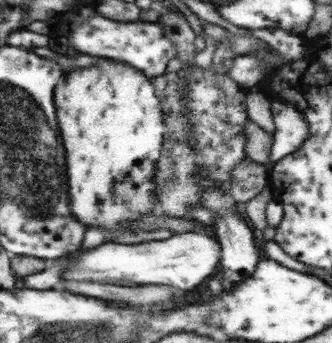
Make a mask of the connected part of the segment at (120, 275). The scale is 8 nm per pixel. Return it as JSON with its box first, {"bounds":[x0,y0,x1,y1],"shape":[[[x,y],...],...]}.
{"bounds":[62,231,221,291],"shape":[[[187,231],[174,234],[165,240],[142,244],[100,244],[84,254],[74,264],[68,264],[62,272],[62,280],[76,282],[98,282],[108,284],[110,280],[130,280],[131,283],[148,285],[168,285],[174,289],[190,291],[208,278],[221,260],[221,246],[210,238],[208,231]]]}

